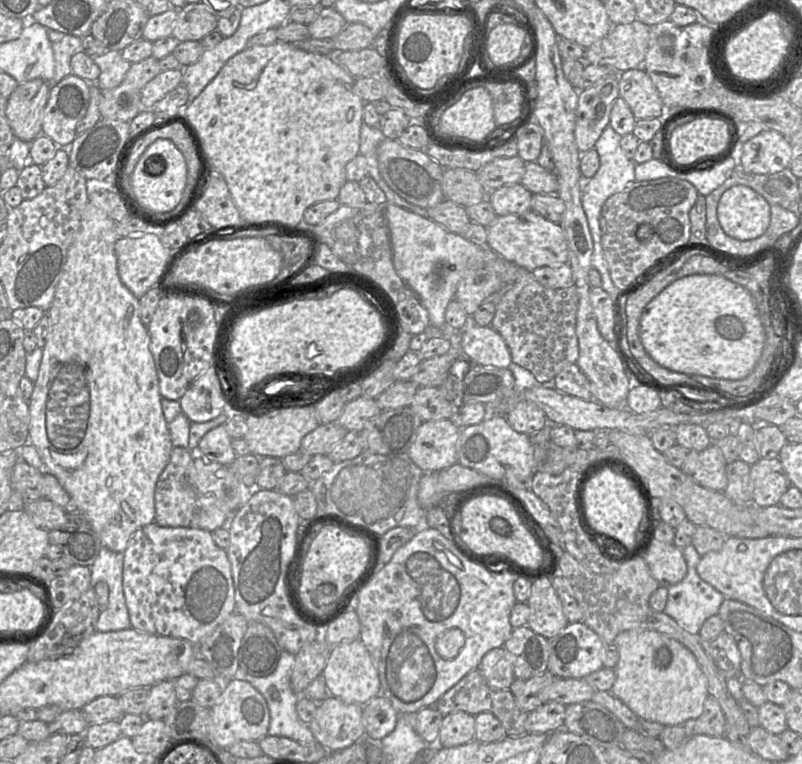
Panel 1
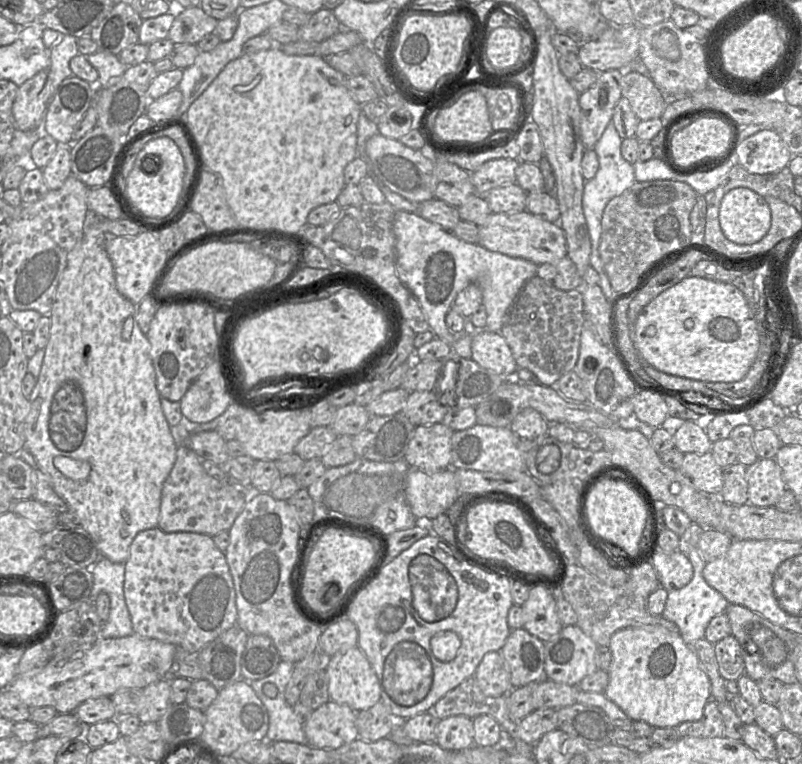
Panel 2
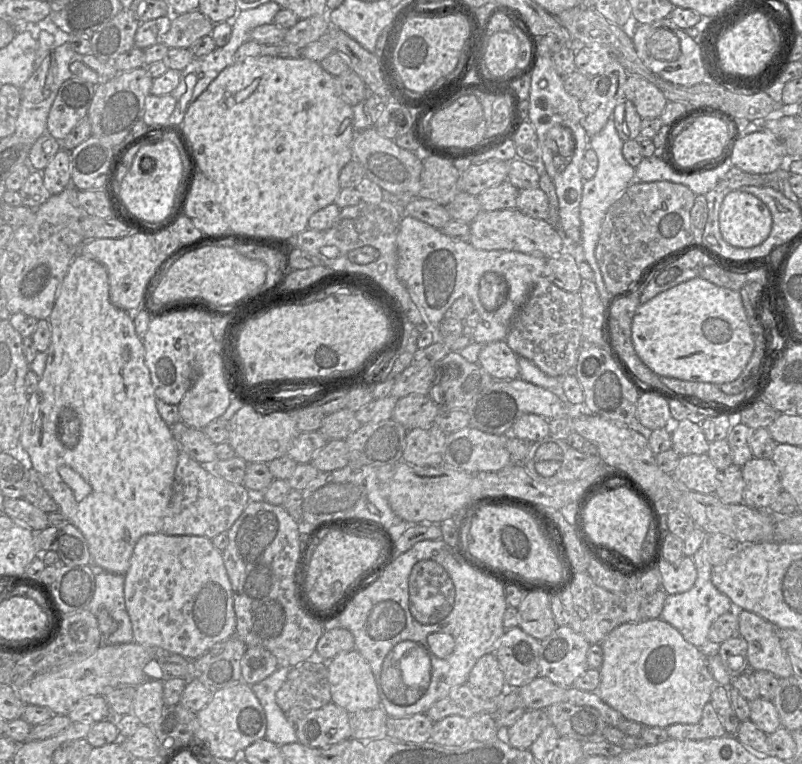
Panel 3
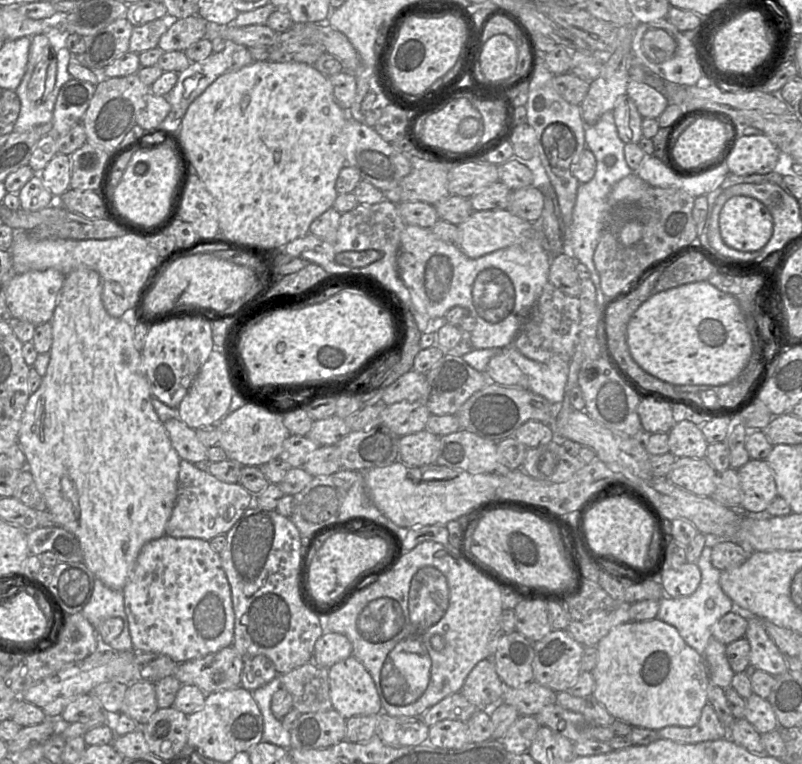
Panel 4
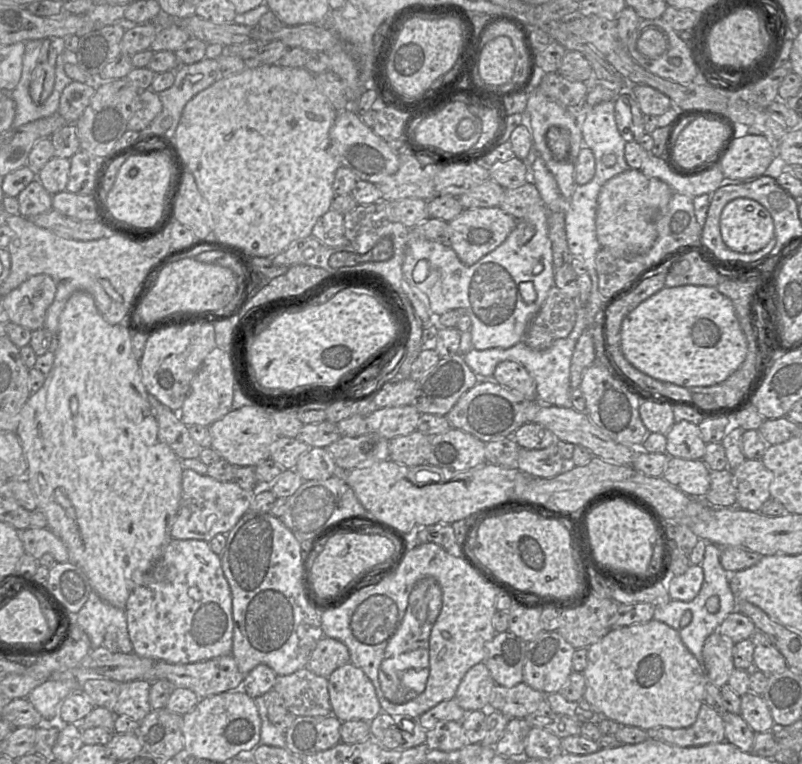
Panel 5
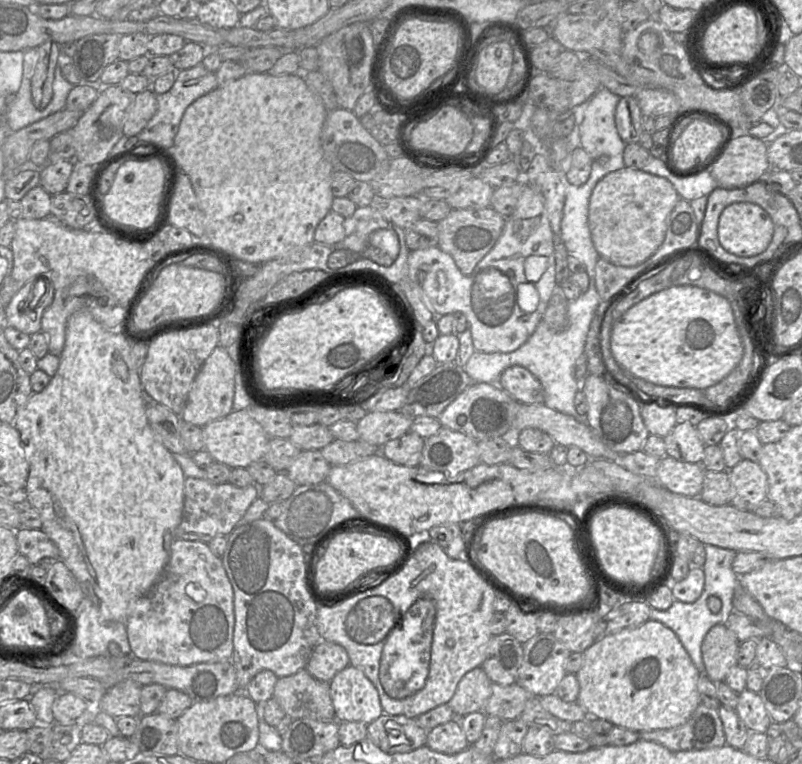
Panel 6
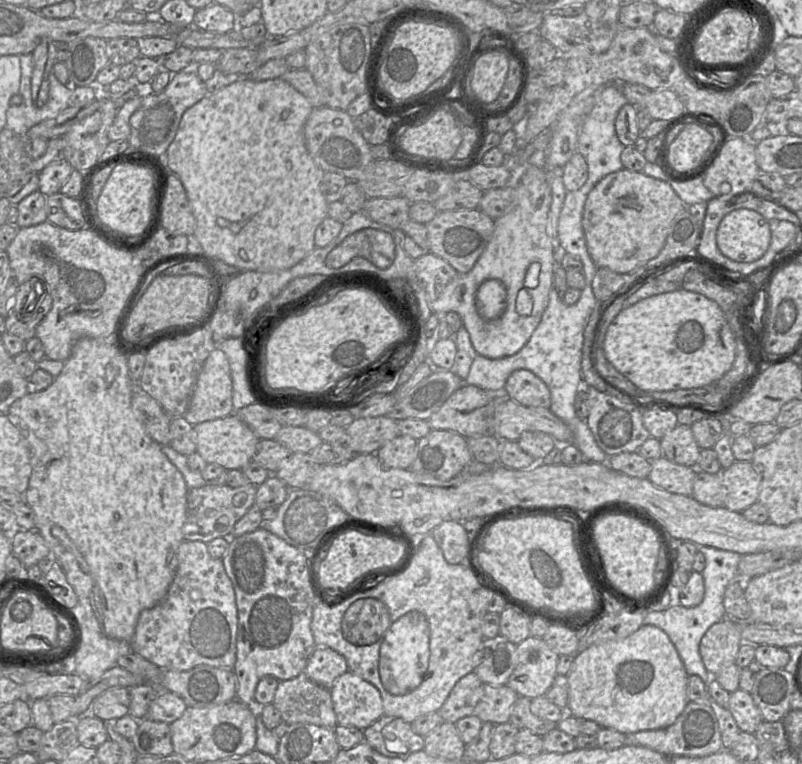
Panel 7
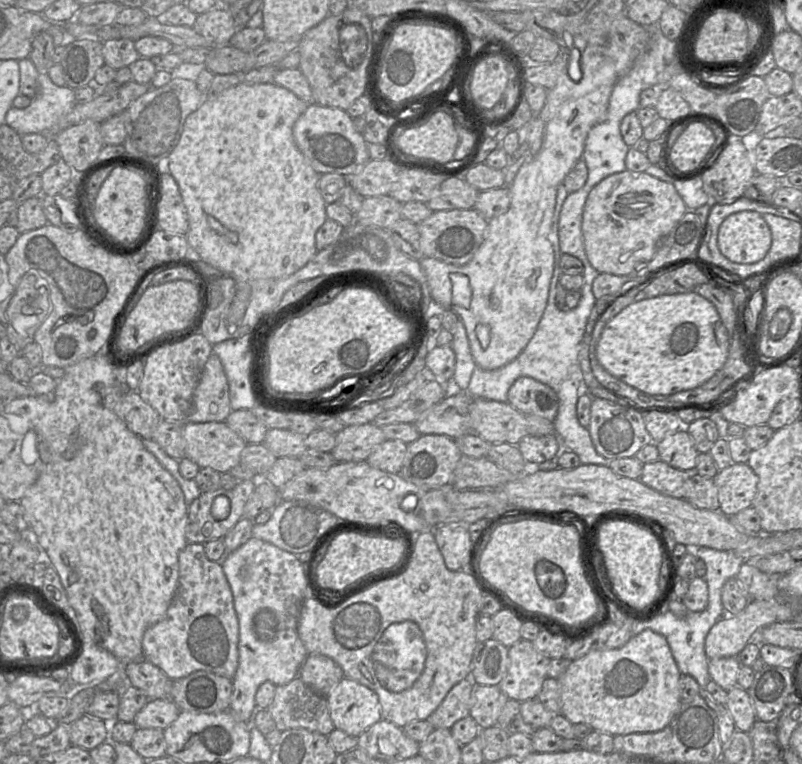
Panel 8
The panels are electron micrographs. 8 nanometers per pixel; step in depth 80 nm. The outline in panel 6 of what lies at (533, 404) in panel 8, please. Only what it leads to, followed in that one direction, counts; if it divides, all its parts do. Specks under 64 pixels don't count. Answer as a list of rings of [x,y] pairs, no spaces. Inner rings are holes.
[[[518,365],[506,368],[498,385],[522,404],[543,404],[544,391],[540,381],[526,368]]]

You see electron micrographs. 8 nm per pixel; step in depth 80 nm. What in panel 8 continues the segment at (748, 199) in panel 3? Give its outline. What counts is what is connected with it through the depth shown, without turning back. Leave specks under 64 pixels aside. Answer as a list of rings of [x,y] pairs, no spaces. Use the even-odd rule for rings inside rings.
[[[758,212],[733,213],[720,225],[718,247],[731,262],[757,263],[767,255],[771,245],[771,230]]]

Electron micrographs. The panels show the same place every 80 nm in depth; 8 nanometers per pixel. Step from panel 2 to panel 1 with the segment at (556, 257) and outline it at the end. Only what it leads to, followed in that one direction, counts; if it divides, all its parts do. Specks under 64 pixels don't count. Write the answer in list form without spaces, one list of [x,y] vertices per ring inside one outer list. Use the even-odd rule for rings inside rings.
[[[532,210],[497,216],[487,227],[487,246],[505,260],[529,271],[546,265],[568,263],[568,245],[563,228]]]

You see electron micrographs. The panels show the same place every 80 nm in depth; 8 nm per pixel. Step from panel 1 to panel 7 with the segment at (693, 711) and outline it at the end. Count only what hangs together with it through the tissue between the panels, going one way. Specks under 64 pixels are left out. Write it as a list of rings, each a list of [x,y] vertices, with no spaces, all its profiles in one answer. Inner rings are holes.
[[[642,625],[622,640],[596,642],[575,654],[568,679],[568,714],[596,722],[623,734],[657,730],[672,725],[686,707],[688,673],[668,635],[654,625]]]

